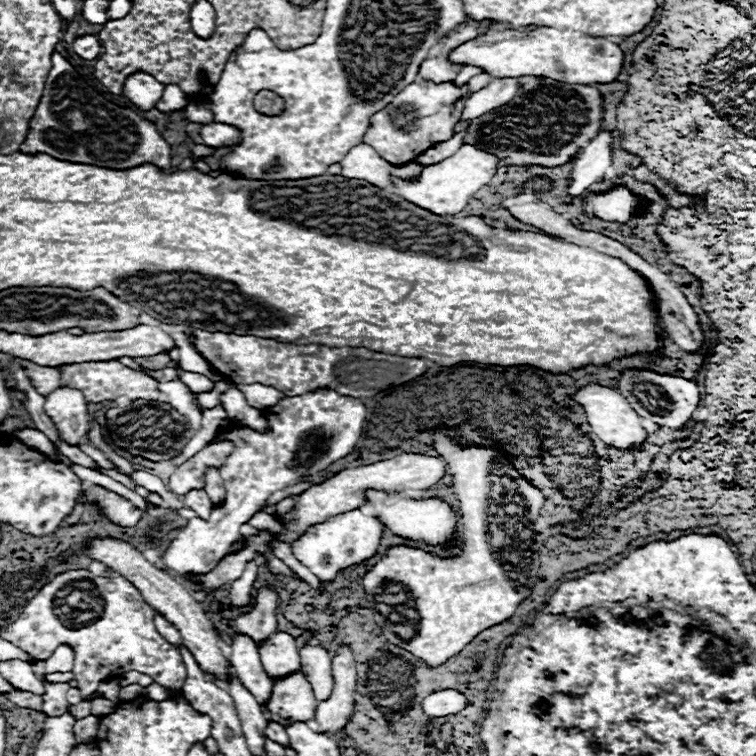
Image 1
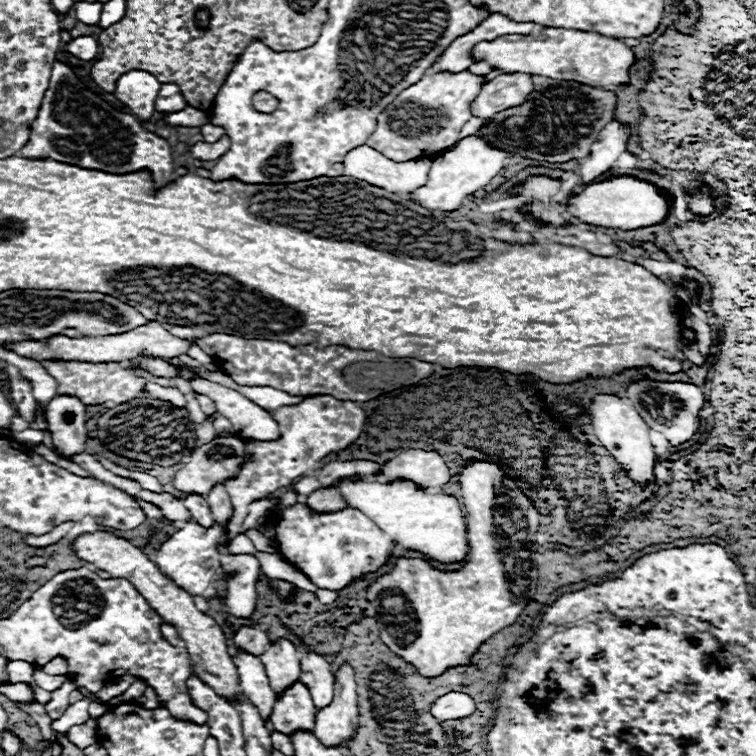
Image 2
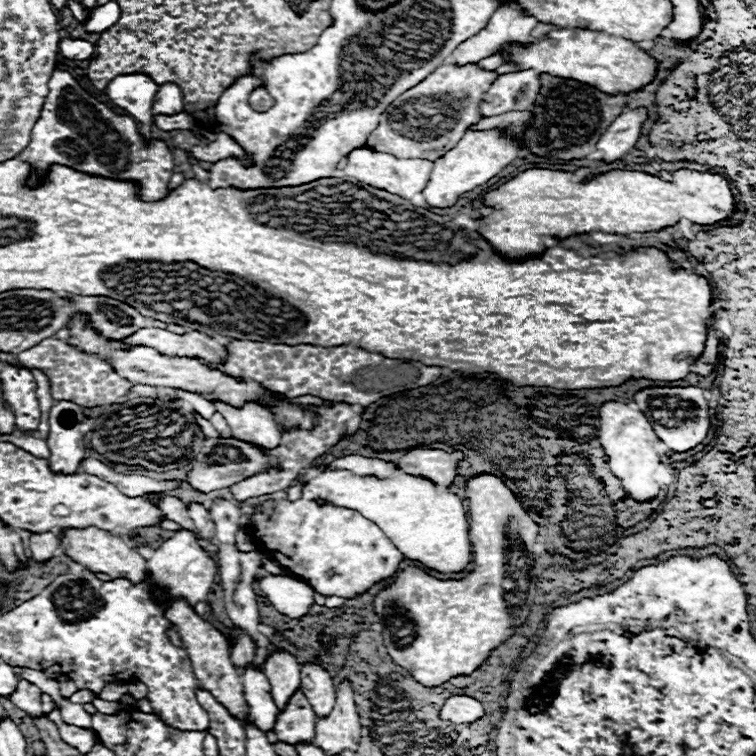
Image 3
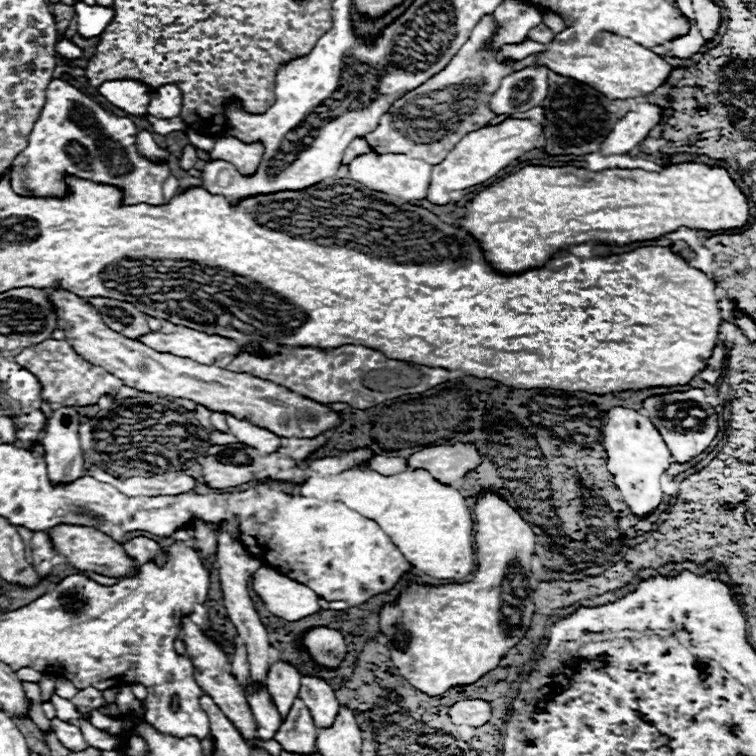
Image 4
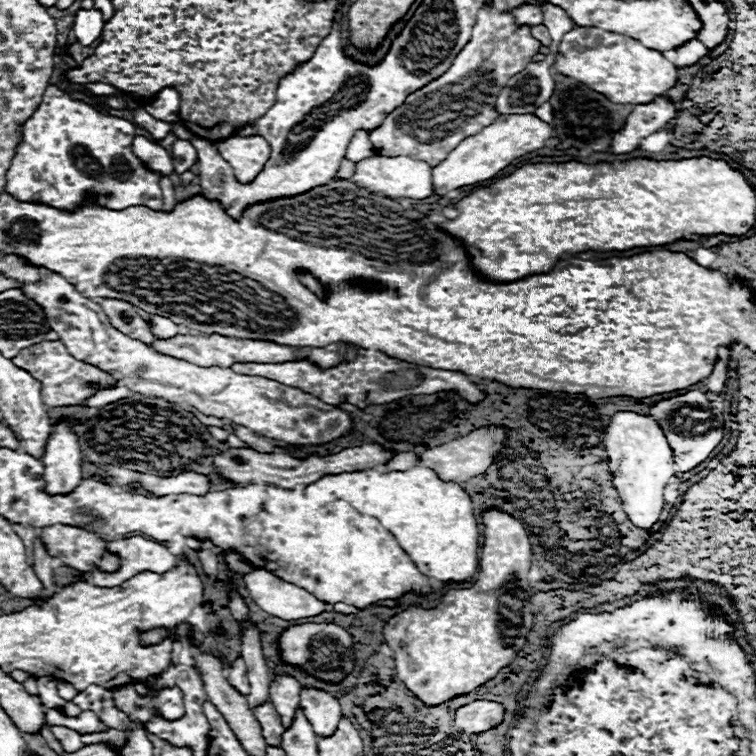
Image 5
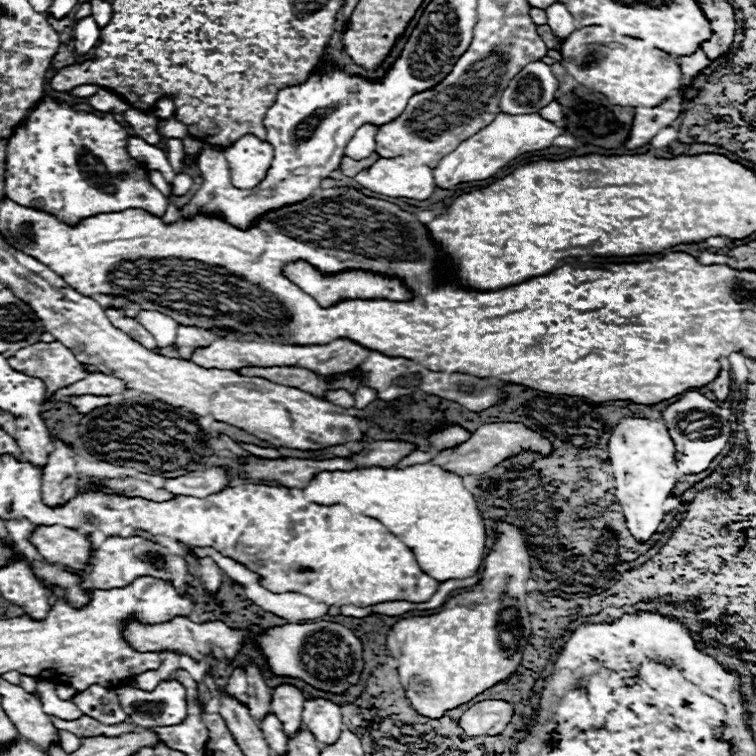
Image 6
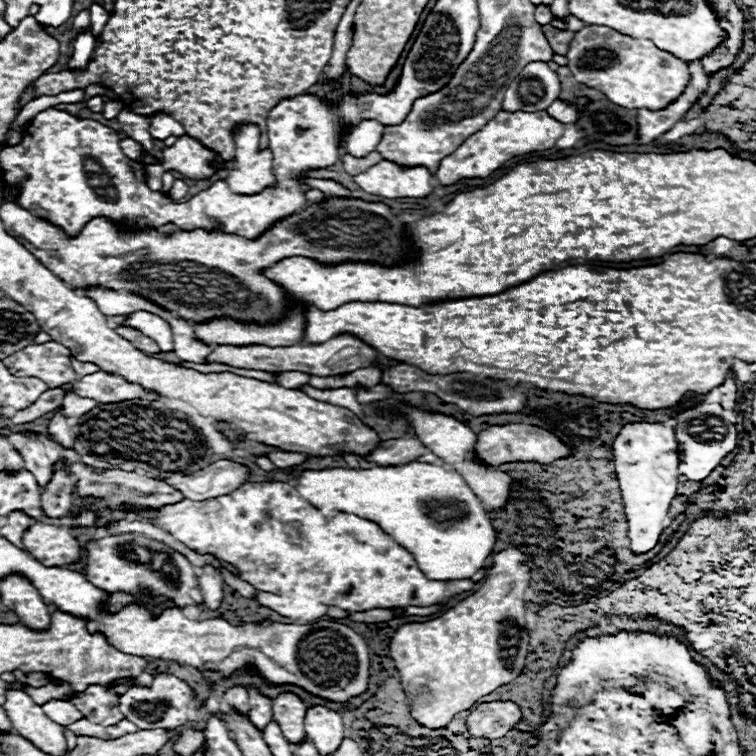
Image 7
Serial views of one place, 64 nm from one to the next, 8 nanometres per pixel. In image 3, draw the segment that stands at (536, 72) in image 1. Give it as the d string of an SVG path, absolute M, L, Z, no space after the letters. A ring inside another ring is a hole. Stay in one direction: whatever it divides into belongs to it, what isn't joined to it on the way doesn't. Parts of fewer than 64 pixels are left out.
M558 28L548 36L544 40L534 40L534 46L530 46L528 50L516 50L510 62L518 62L520 68L534 68L534 72L582 80L584 84L590 84L610 96L636 92L642 86L650 84L658 72L658 60L648 56L642 48L626 38L616 38L604 32L582 28Z

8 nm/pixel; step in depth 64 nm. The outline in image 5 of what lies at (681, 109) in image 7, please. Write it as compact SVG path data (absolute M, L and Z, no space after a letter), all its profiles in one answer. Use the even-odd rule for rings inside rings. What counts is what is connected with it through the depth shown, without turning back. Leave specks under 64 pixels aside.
M696 38L696 40L692 40L690 44L686 44L686 46L678 48L678 50L664 52L664 56L666 56L670 62L674 62L676 66L686 68L686 66L698 64L704 56L708 56L708 50L706 50L706 48L702 46L702 42ZM656 100L654 104L636 106L634 112L630 112L630 120L626 122L626 128L622 128L618 136L614 136L614 144L610 152L624 154L636 150L644 138L664 128L676 116L676 112L678 112L676 106L668 100Z

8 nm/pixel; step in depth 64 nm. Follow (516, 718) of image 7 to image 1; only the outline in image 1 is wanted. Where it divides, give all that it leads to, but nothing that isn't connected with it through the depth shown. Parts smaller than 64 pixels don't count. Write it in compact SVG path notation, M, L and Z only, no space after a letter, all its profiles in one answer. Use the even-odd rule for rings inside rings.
M456 690L434 692L434 694L430 694L430 696L422 702L424 712L426 712L428 716L436 716L436 718L458 714L458 712L462 712L466 706L468 706L466 696L462 696L462 694L456 692Z

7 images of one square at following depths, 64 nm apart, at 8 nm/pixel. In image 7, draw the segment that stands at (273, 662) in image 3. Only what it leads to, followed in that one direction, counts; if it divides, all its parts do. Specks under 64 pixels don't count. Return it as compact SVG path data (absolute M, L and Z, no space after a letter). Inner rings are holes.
M290 692L280 694L272 702L272 712L274 712L274 720L278 722L284 738L290 744L298 744L306 738L306 732L304 732L306 706L296 694L290 694Z

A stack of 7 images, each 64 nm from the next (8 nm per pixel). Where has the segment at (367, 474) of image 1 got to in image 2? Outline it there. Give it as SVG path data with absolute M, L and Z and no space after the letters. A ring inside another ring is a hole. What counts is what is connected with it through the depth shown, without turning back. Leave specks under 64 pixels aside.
M406 450L382 466L382 478L404 478L422 484L422 488L434 488L446 484L452 474L438 452ZM336 488L312 492L308 496L306 504L310 504L310 508L314 508L316 512L330 512L330 510L338 510L338 508L348 508L346 504L342 504L340 492Z

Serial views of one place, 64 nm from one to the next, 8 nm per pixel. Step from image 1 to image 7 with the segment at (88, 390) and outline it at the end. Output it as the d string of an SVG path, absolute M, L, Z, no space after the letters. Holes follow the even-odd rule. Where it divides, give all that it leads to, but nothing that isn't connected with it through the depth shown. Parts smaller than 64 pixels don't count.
M50 340L46 344L30 344L2 362L14 376L36 376L50 384L50 388L58 388L66 382L78 380L68 356L70 350L66 346Z

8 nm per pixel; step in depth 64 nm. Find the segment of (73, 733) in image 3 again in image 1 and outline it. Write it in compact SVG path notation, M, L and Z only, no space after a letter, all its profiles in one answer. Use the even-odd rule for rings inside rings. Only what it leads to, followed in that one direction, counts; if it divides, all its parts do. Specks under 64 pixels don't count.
M38 677L43 682L45 693L42 696L42 710L46 716L55 717L67 711L68 701L67 691L70 689L68 683L49 684L44 681L44 677ZM88 716L88 718L80 720L80 722L76 722L74 724L74 740L76 740L76 744L94 742L96 728L98 728L98 718L96 716Z

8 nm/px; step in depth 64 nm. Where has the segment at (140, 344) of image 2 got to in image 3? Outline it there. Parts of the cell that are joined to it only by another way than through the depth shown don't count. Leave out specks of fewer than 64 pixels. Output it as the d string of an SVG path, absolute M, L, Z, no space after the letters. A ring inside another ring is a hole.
M142 328L124 340L126 344L146 344L150 348L158 348L158 352L164 352L166 356L200 356L210 364L224 364L228 358L228 348L224 342L194 330L172 334L162 328Z

